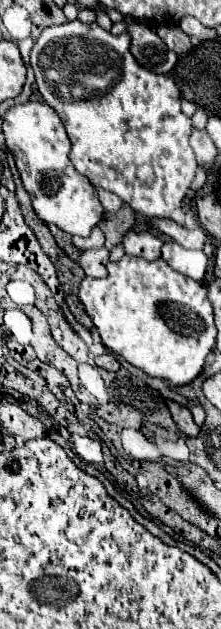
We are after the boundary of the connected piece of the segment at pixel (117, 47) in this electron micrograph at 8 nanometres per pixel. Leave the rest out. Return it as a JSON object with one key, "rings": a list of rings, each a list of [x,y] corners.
{"rings":[[[72,20],[42,30],[30,52],[30,66],[36,74],[36,84],[42,98],[58,112],[68,132],[72,142],[70,162],[74,168],[94,186],[120,196],[138,214],[170,218],[184,224],[182,198],[198,168],[196,156],[188,144],[192,120],[180,108],[182,96],[172,76],[144,70],[140,64],[136,64],[128,48],[130,38],[126,34],[112,36],[96,22],[82,24],[80,20]]]}

